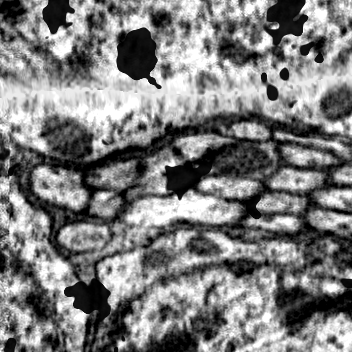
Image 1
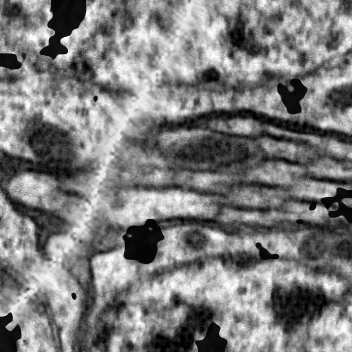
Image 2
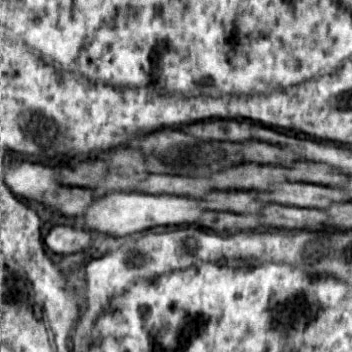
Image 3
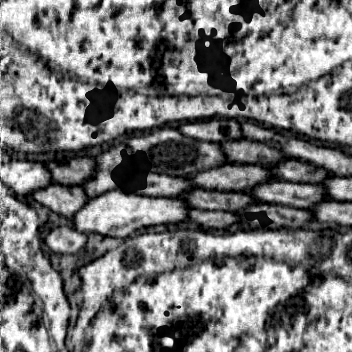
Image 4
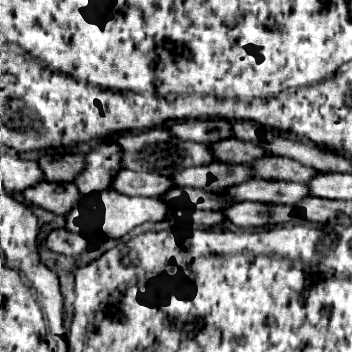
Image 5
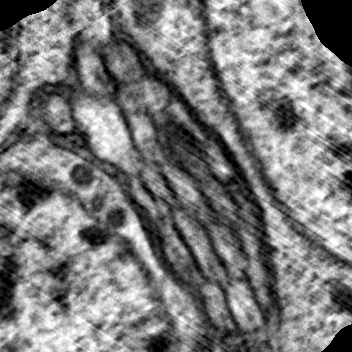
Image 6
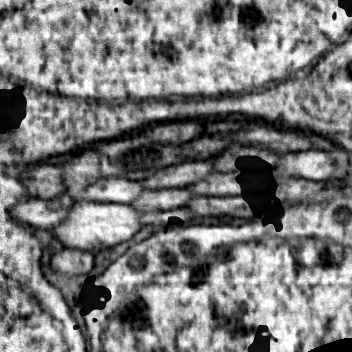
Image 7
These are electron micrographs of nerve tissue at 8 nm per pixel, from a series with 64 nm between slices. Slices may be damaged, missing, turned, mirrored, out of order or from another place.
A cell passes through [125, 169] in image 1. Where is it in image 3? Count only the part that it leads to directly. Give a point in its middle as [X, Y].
[90, 174]

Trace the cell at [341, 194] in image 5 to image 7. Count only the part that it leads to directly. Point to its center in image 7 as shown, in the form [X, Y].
[316, 166]

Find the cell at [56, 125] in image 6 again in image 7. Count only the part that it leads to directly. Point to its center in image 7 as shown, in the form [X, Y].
[71, 262]

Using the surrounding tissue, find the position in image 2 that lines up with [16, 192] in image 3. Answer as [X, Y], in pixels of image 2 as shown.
[12, 198]

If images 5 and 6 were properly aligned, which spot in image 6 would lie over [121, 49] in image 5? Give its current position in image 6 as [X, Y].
[258, 64]

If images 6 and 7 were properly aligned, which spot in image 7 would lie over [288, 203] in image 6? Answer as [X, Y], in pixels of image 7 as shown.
[244, 83]

